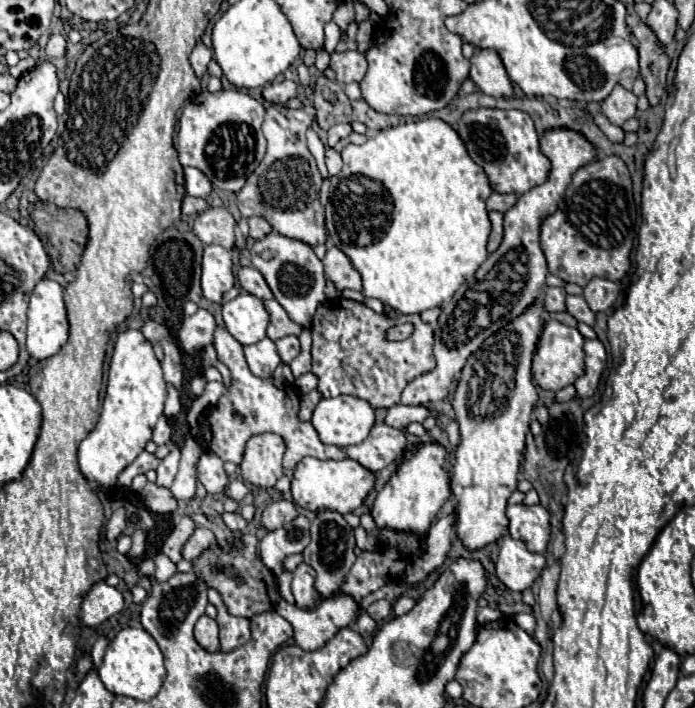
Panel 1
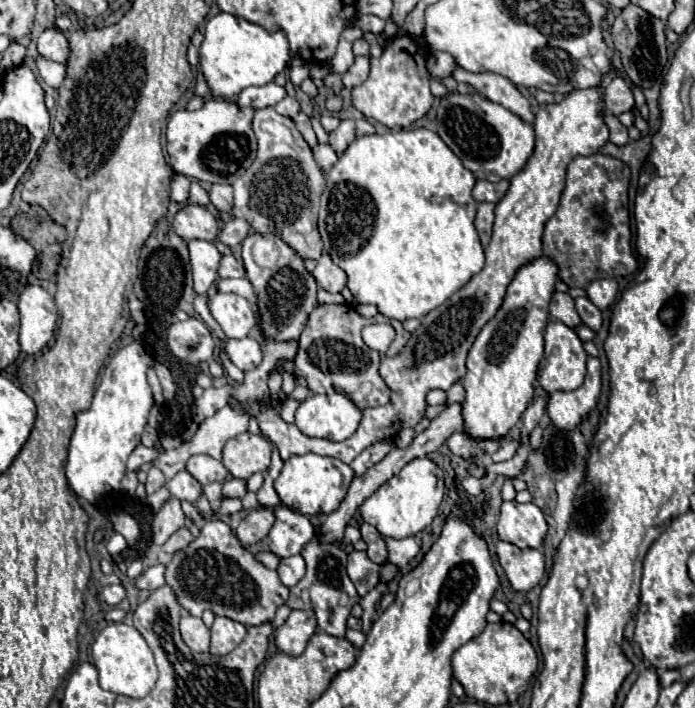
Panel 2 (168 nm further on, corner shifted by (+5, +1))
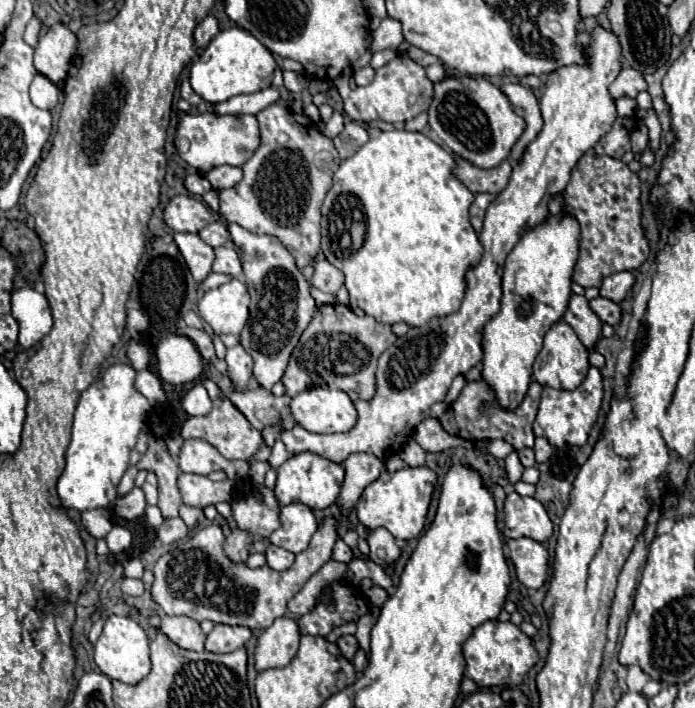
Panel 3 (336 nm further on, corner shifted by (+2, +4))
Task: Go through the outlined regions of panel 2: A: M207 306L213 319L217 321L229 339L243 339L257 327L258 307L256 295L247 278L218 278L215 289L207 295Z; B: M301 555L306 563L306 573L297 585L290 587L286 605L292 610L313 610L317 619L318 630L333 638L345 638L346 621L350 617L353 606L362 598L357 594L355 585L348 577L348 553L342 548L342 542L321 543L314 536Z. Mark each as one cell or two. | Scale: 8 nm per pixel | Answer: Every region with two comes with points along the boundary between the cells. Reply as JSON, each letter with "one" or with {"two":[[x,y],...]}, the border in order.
{"A":{"two":[[215,289],[239,294],[250,305],[251,310],[256,316]]},"B":"one"}

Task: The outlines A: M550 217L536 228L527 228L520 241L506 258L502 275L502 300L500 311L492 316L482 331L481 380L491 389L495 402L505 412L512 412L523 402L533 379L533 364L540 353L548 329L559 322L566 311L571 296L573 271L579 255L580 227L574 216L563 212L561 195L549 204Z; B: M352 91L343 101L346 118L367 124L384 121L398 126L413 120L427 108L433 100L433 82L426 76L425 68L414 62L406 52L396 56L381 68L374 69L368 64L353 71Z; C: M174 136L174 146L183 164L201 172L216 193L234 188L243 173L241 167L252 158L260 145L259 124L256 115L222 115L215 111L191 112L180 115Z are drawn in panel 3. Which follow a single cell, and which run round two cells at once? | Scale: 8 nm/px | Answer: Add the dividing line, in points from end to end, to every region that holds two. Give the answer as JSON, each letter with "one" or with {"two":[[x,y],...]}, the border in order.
{"A":"one","B":{"two":[[375,69],[373,77],[366,85],[354,86]]},"C":{"two":[[240,168],[224,164],[212,167],[205,175]]}}

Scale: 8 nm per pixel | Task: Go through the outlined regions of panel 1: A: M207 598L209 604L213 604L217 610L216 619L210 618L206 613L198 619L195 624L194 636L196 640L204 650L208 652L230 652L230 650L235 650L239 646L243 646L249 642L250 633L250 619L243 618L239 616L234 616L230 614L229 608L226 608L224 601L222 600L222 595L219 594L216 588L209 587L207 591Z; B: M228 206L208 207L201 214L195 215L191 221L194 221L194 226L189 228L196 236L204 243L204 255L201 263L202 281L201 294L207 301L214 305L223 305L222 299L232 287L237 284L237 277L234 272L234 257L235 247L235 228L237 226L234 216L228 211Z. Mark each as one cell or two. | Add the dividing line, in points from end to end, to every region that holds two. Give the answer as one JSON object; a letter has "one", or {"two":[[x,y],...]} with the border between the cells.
{"A":{"two":[[216,619],[218,643],[221,649]]},"B":{"two":[[204,245],[218,244],[232,249]]}}

